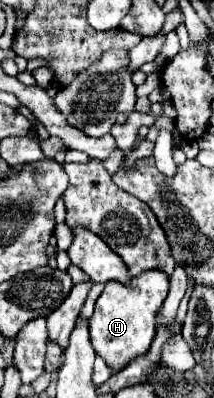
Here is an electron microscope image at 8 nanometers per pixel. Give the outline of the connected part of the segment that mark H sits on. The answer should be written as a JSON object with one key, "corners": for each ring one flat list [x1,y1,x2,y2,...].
{"corners":[[147,271,131,279,131,285,107,283,95,303,95,313,89,321,91,345,99,357,105,359,107,367,117,373,131,359,145,355,155,337,155,315,161,309,169,291,169,279,161,271]]}

